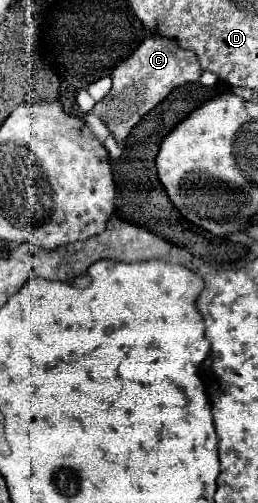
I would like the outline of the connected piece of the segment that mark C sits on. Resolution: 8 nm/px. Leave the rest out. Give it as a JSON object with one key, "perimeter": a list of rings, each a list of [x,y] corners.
{"perimeter":[[[149,36],[141,42],[141,46],[123,60],[111,74],[113,86],[111,92],[95,104],[91,114],[99,116],[109,132],[113,134],[115,142],[121,142],[127,138],[131,128],[149,112],[153,110],[161,100],[167,98],[171,90],[177,86],[183,86],[187,82],[197,82],[201,78],[201,66],[191,50],[181,50],[175,40],[169,38],[157,38]]]}

